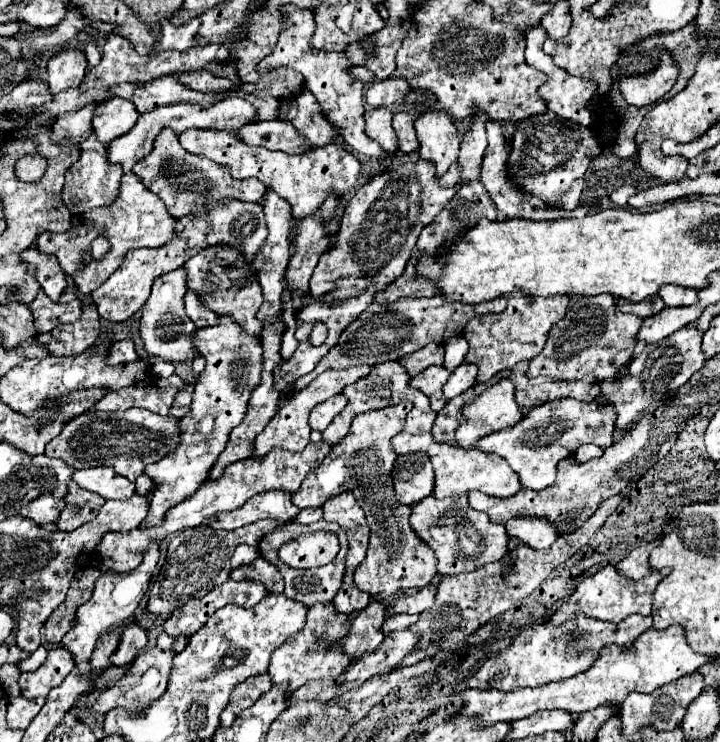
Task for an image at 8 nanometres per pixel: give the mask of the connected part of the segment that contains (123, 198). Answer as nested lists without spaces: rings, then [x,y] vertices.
[[[129,173],[129,175],[123,175],[121,179],[121,189],[119,189],[119,195],[115,197],[115,203],[111,203],[109,207],[99,207],[99,209],[93,209],[93,211],[87,211],[85,215],[73,215],[73,227],[65,233],[49,233],[49,231],[43,231],[37,235],[37,251],[45,253],[45,255],[55,255],[61,269],[65,273],[71,273],[79,291],[83,293],[83,267],[79,265],[79,251],[83,247],[83,241],[93,241],[101,231],[107,233],[109,241],[111,241],[111,249],[109,253],[105,255],[105,259],[99,263],[99,261],[93,261],[87,265],[87,269],[95,267],[95,273],[99,273],[99,265],[101,267],[119,267],[121,261],[125,259],[125,255],[131,251],[131,249],[137,249],[137,247],[151,247],[151,249],[157,249],[157,247],[163,247],[165,243],[169,243],[175,235],[175,227],[177,227],[177,219],[173,219],[169,213],[167,213],[167,207],[161,203],[161,199],[157,195],[153,195],[143,183],[141,179],[137,179],[137,175]]]

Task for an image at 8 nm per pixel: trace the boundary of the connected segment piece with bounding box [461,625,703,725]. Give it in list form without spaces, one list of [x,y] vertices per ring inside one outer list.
[[[673,625],[663,631],[647,629],[643,635],[633,641],[629,649],[619,647],[605,647],[601,651],[601,659],[593,663],[593,667],[573,679],[547,683],[545,687],[535,689],[515,689],[515,691],[497,691],[497,689],[467,689],[463,693],[463,709],[465,715],[477,715],[481,725],[497,723],[497,721],[517,721],[527,715],[533,715],[543,709],[565,709],[569,713],[583,713],[591,711],[603,703],[621,703],[629,693],[649,693],[657,687],[671,683],[687,673],[697,671],[703,665],[703,655],[693,653],[687,645],[681,627]]]

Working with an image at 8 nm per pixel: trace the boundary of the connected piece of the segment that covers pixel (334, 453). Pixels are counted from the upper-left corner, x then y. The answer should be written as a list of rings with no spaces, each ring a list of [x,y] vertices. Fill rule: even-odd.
[[[405,401],[379,411],[361,413],[357,419],[353,419],[345,439],[337,447],[331,447],[329,455],[321,461],[321,465],[313,469],[307,475],[307,479],[301,483],[301,487],[291,495],[291,501],[299,509],[303,509],[303,507],[321,507],[327,499],[343,491],[355,493],[355,499],[359,507],[365,511],[367,523],[371,527],[367,557],[355,569],[355,585],[361,591],[371,593],[373,599],[397,597],[399,591],[409,587],[421,589],[429,585],[437,573],[435,569],[437,561],[433,551],[417,537],[417,533],[409,525],[411,507],[397,503],[397,497],[393,495],[391,471],[397,455],[393,455],[389,441],[403,429],[409,411],[411,411],[411,403]],[[371,451],[373,451],[373,463],[369,461]],[[371,471],[373,477],[369,477]]]

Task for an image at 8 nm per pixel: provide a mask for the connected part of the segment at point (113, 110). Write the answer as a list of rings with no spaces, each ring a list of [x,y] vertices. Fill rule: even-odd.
[[[111,97],[97,107],[97,115],[93,117],[93,131],[97,139],[107,145],[113,139],[129,133],[139,119],[139,111],[135,105],[121,97]]]

